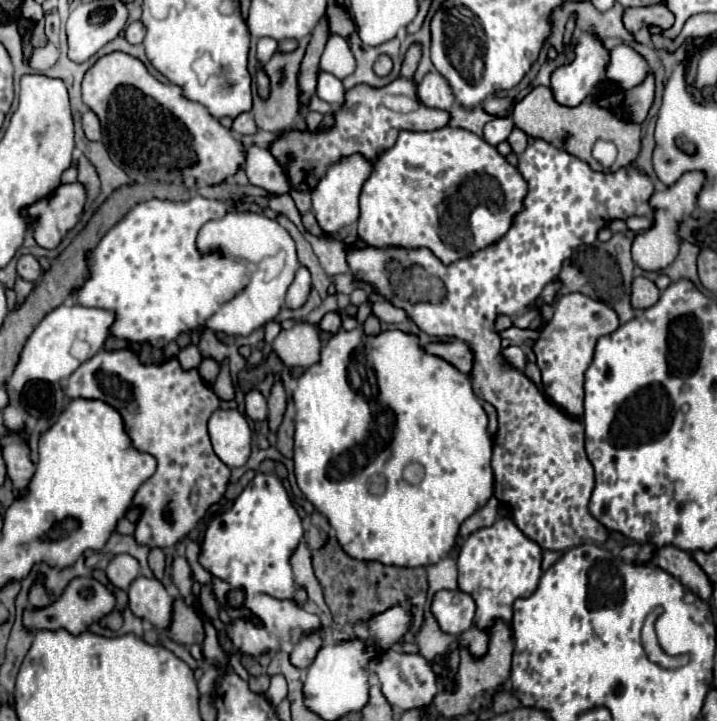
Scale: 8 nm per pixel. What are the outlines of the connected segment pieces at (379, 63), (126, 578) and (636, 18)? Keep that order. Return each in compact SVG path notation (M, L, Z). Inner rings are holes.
M382 54L376 60L376 64L374 64L374 72L376 72L376 76L388 76L392 72L392 60L390 60L390 56Z
M118 554L110 560L106 568L106 576L116 588L126 590L132 584L132 580L140 576L140 564L130 554Z
M628 8L624 14L624 26L632 32L640 30L640 8Z

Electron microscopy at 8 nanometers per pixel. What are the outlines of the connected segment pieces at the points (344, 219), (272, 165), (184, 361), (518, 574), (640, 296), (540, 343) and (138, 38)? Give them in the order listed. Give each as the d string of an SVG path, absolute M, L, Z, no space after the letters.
M352 154L344 156L338 162L330 164L326 174L320 178L316 188L310 192L312 194L312 208L316 214L316 220L324 232L338 232L344 226L350 226L358 220L358 196L362 190L362 184L368 180L372 174L372 160L364 158L362 154Z
M250 144L244 154L244 170L248 174L250 184L254 186L260 186L272 194L290 192L290 182L268 148Z
M190 344L190 346L186 346L184 350L180 350L178 362L180 362L180 366L182 366L184 370L192 370L192 368L198 368L198 366L200 366L202 356L200 356L198 348L196 348L194 344Z
M500 518L492 526L472 532L458 554L458 588L476 600L474 624L482 630L492 628L496 620L510 624L514 600L526 598L536 590L542 576L540 564L542 548L524 536L510 518Z
M644 276L634 278L632 282L632 306L634 308L648 308L654 306L660 298L660 290L656 284Z
M572 292L558 298L552 320L542 328L536 344L536 364L542 372L542 386L546 396L572 416L584 412L584 372L592 362L596 340L618 328L618 316L606 304L592 300L586 294Z
M140 20L128 24L124 38L128 38L128 42L132 42L132 44L140 44L144 40L144 24Z

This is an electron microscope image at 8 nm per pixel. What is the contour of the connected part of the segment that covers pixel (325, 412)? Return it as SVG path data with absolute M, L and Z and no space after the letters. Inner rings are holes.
M354 328L352 332L340 330L336 336L330 338L330 342L322 348L322 356L320 360L310 366L296 382L296 388L292 392L294 398L294 406L296 406L296 436L294 436L294 472L296 472L296 480L300 490L304 492L304 496L316 506L318 512L322 512L330 526L336 530L336 538L338 542L344 546L344 552L352 558L360 558L360 560L376 560L376 562L384 562L384 564L394 564L394 566L428 566L428 564L436 564L442 558L446 558L456 542L458 536L458 528L460 524L474 514L480 506L484 506L488 502L488 498L492 496L492 468L490 468L490 456L492 456L492 440L490 434L486 430L488 426L488 418L484 408L480 406L480 402L474 398L472 392L472 384L470 378L466 374L460 374L454 366L448 366L448 362L444 362L442 358L436 358L432 354L426 354L420 346L418 346L418 338L412 334L404 334L400 330L388 330L382 332L378 336L366 336L362 332L362 328ZM356 352L362 352L368 356L368 368L366 374L352 374L354 370L350 368L352 358ZM374 412L384 412L388 414L388 426L382 426L382 438L378 434L378 440L374 436L374 426L378 424L374 418ZM392 432L392 440L390 444L380 444L380 440L384 442L384 434ZM408 462L418 462L424 466L424 478L420 484L412 486L406 484L402 478L402 472L406 468Z

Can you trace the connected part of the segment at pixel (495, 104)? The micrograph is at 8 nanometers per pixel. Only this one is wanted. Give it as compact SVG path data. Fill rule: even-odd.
M488 98L482 106L492 116L506 116L506 114L510 114L512 100L510 98Z

